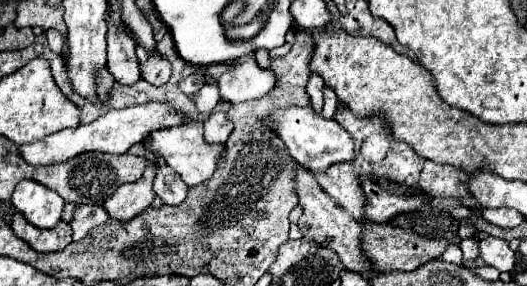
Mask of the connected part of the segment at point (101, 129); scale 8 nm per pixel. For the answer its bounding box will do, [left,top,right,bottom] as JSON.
[20,102,190,166]

